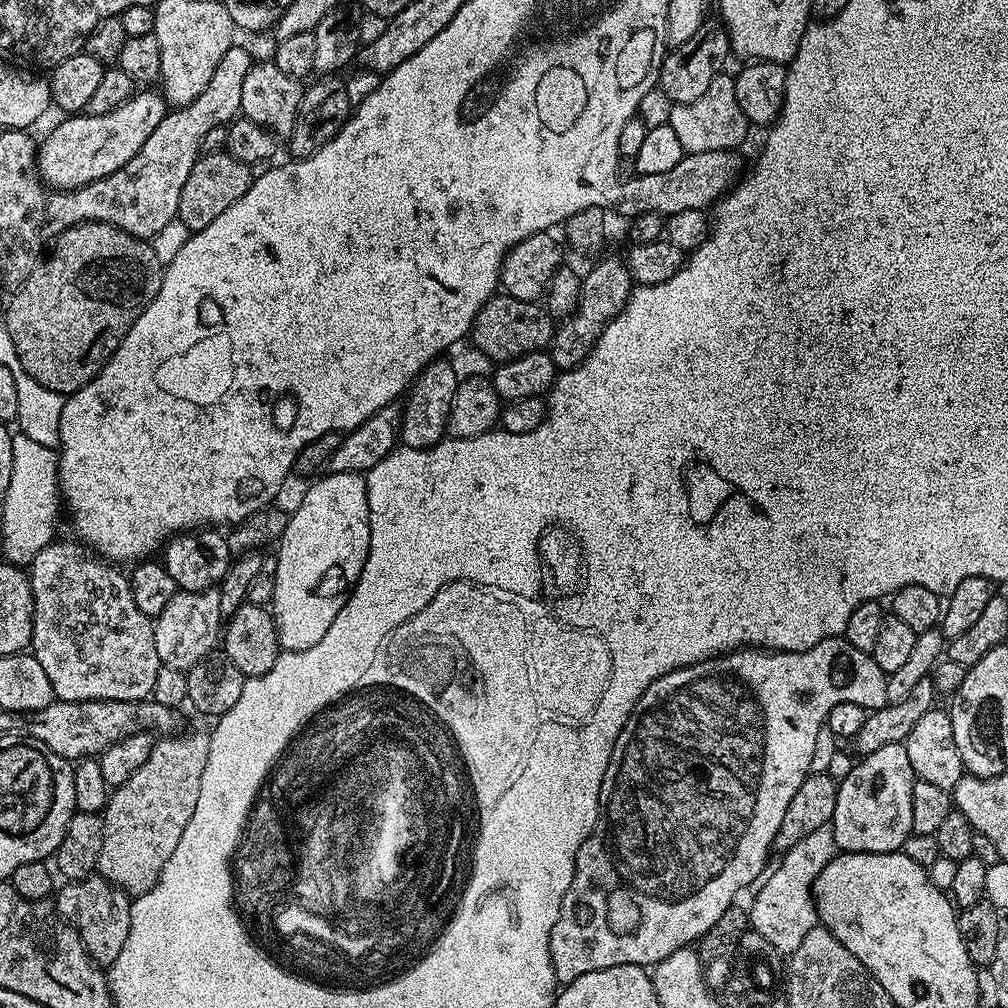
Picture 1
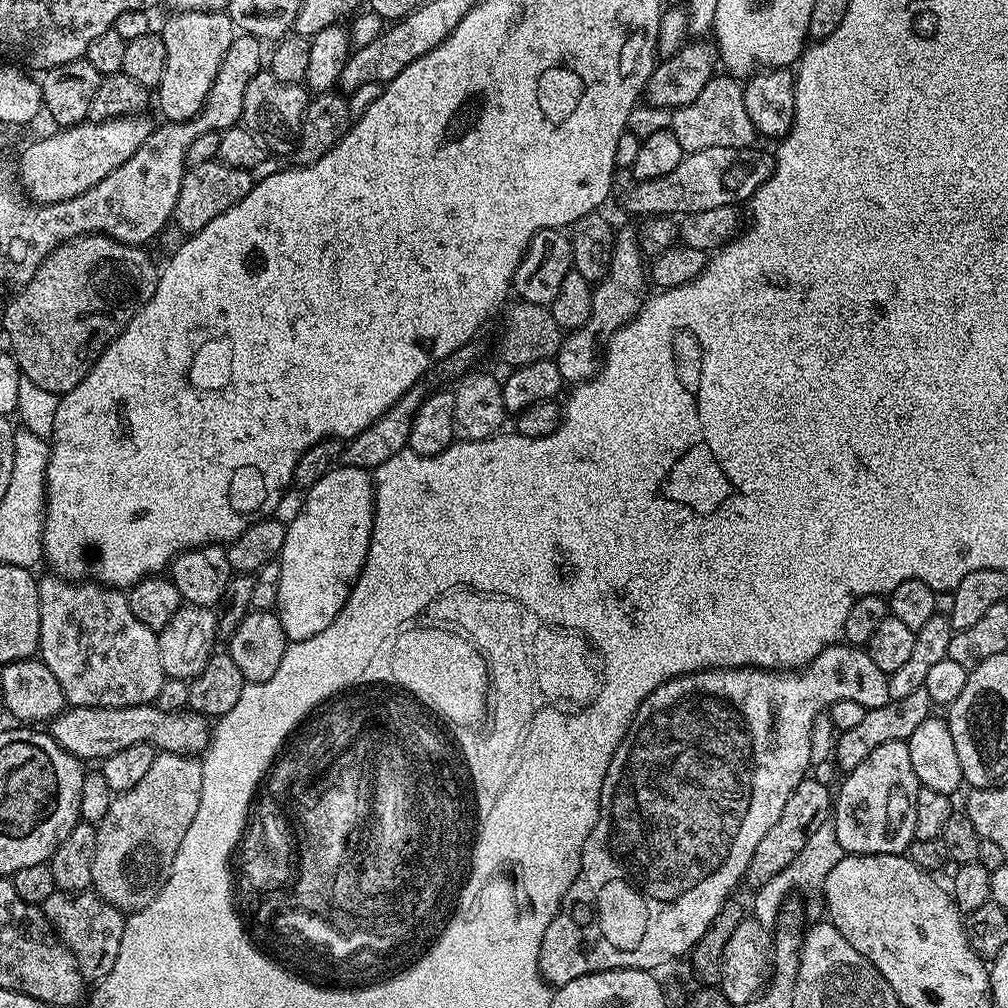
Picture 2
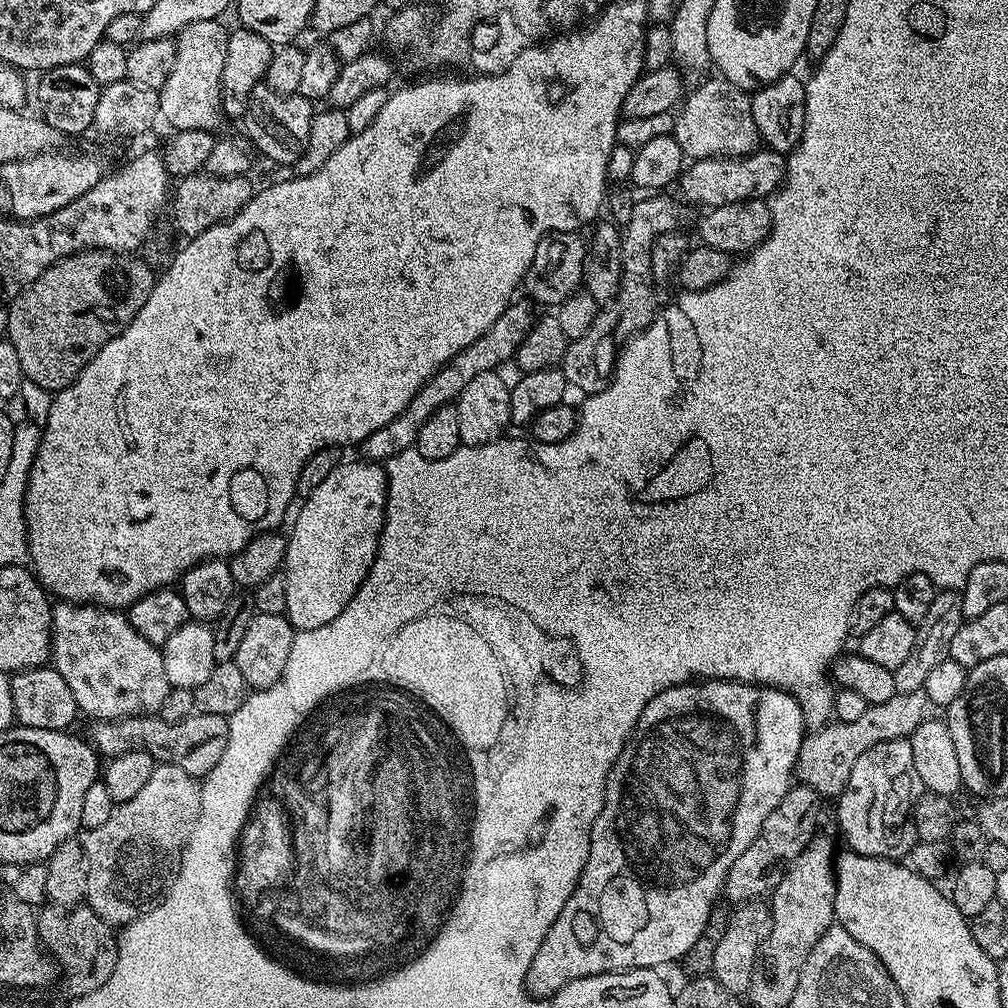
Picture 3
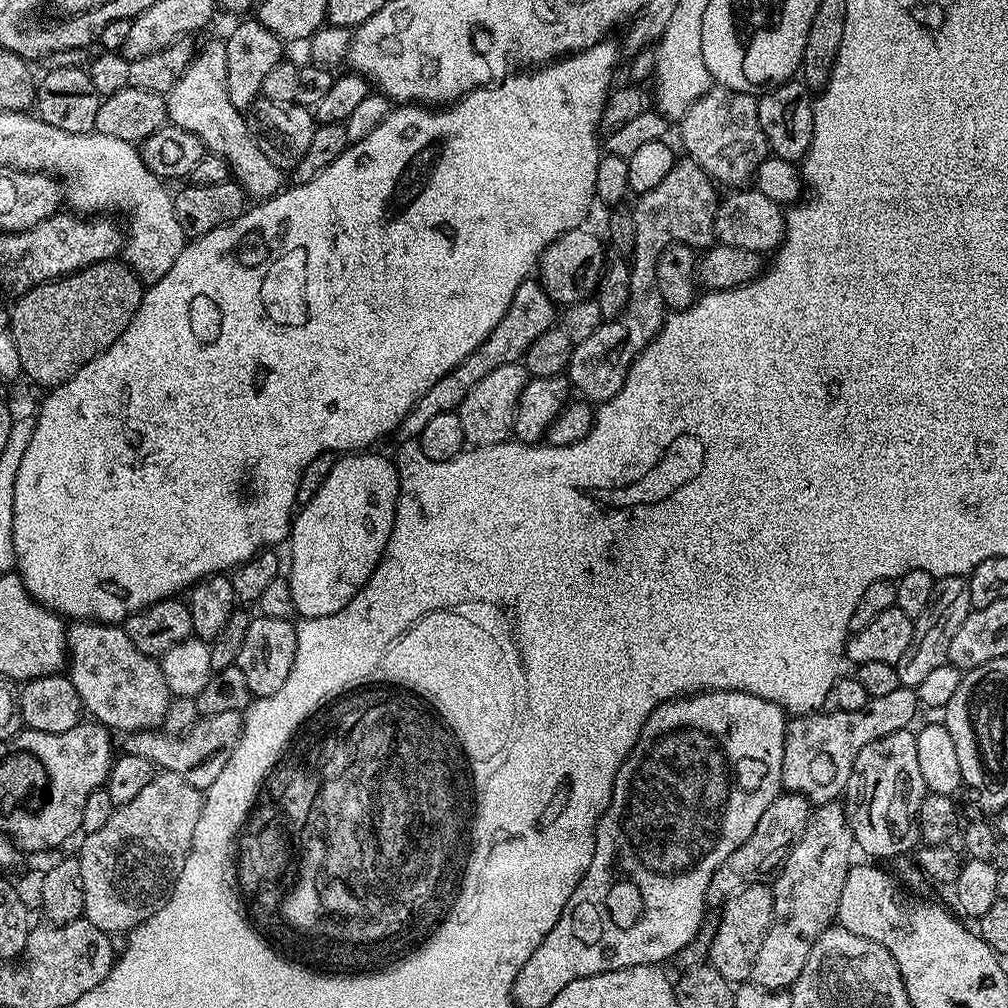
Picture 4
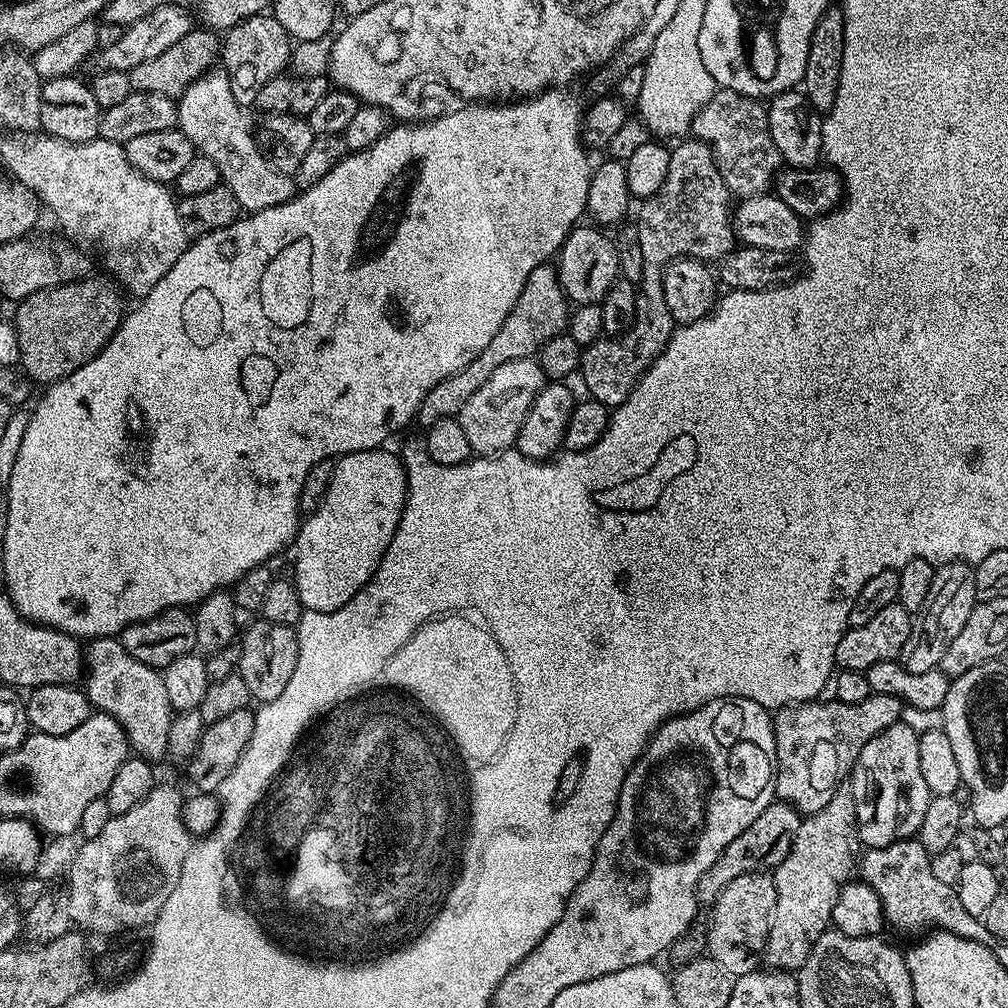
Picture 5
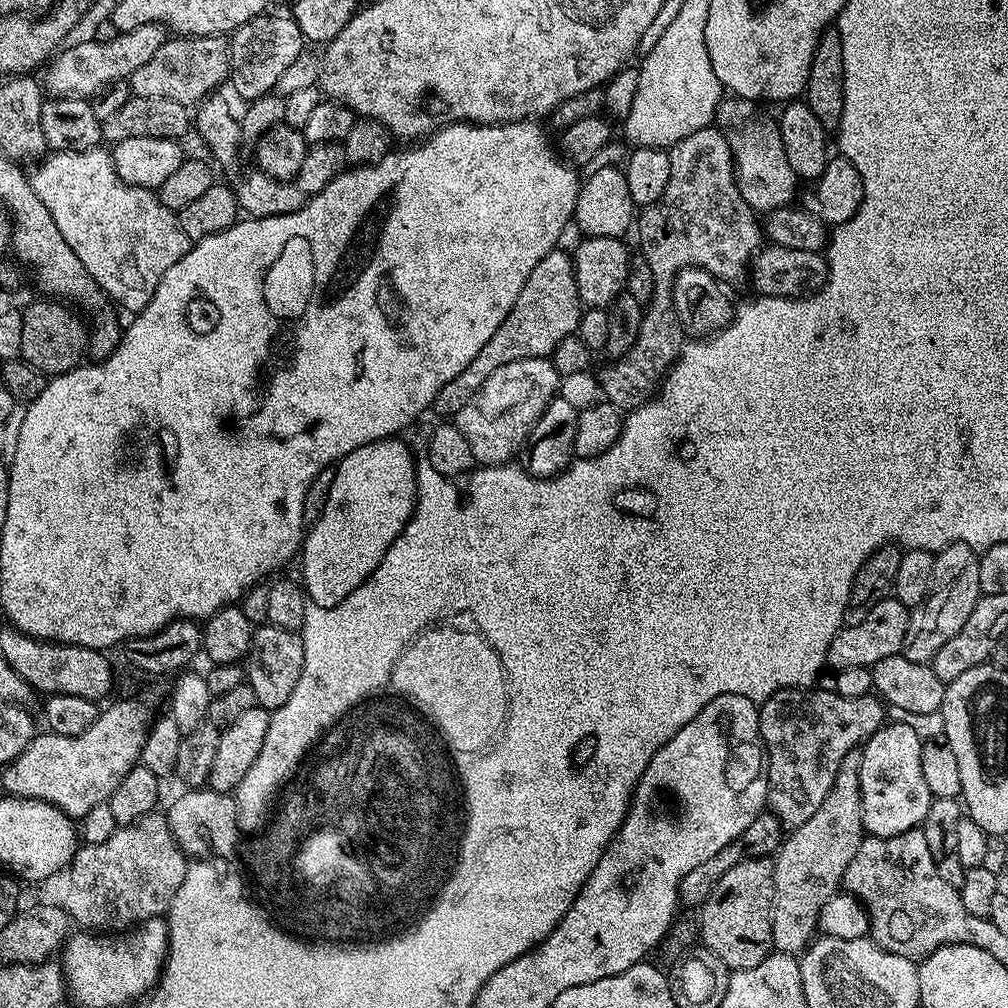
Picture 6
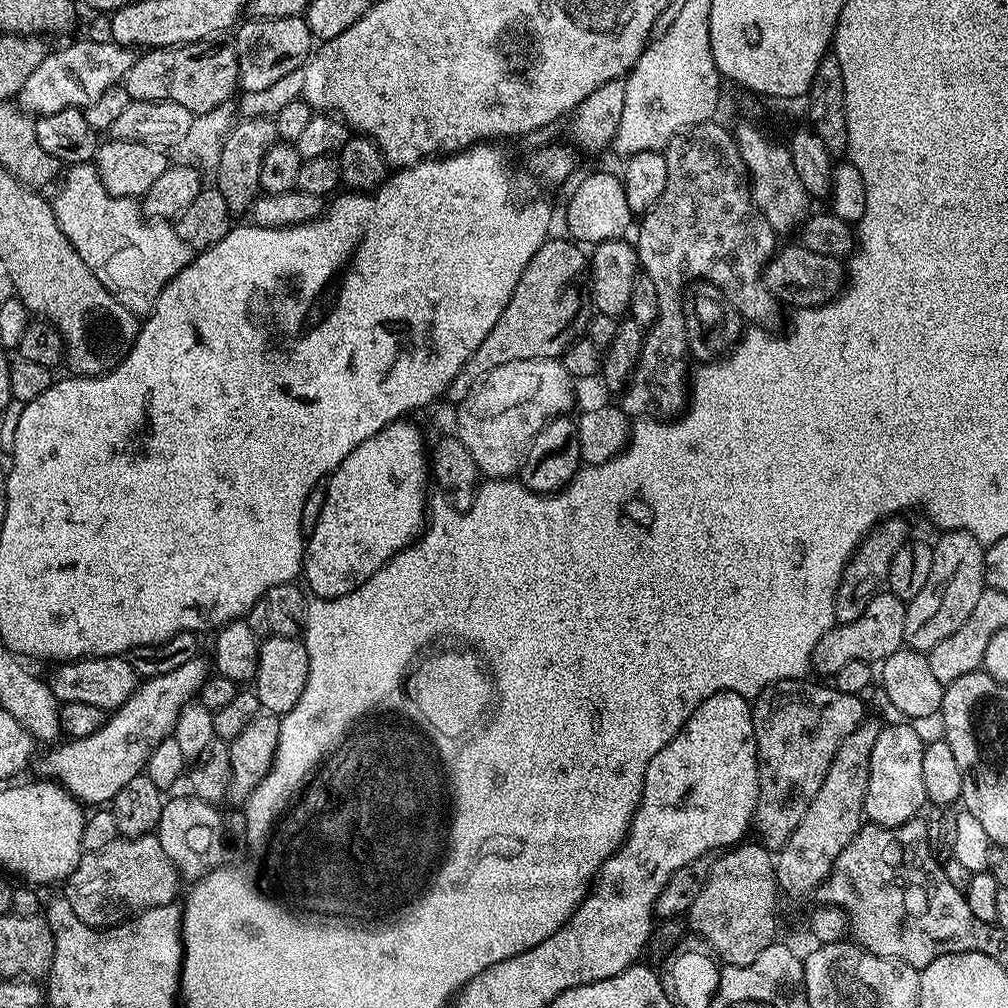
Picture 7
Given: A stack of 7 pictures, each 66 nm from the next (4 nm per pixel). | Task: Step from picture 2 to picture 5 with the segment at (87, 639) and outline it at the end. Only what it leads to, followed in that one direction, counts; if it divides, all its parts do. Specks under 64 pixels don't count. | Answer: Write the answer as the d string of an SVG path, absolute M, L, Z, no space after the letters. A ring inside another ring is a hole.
M111 636L87 641L84 662L86 679L82 687L88 693L93 709L120 721L128 735L131 751L139 759L149 762L165 759L174 709L170 697L166 695L163 675L157 669L146 666L146 662L138 662L134 654L122 647L119 639Z

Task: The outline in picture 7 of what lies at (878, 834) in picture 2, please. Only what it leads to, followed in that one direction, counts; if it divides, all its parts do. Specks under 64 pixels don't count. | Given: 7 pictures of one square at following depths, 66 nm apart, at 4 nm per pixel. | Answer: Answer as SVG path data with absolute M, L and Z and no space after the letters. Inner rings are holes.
M885 723L881 727L878 742L874 742L874 750L870 750L868 793L864 799L864 815L871 823L881 824L883 828L893 828L905 824L908 820L917 819L921 815L920 807L925 807L926 804L926 786L922 786L924 746L924 741L914 732L909 723L906 725Z

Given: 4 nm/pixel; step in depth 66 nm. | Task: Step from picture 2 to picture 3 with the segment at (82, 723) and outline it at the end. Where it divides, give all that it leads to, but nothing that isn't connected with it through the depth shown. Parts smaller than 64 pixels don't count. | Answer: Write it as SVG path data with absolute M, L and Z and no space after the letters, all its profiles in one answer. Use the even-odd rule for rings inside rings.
M196 712L176 724L167 724L159 714L149 714L127 716L121 720L102 720L91 726L90 743L101 757L111 758L118 754L143 750L157 762L173 764L197 778L203 778L210 770L214 770L228 741L228 717L205 712Z

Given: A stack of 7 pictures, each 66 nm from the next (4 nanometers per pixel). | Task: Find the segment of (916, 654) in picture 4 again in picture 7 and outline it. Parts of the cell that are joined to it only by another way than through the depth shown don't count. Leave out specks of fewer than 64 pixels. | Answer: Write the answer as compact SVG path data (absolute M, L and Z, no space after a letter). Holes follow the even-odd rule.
M945 531L940 541L935 541L932 553L934 554L934 566L930 566L930 578L926 578L926 586L918 590L914 599L907 601L905 610L905 628L903 630L903 643L916 652L925 654L931 653L938 642L953 634L966 618L974 610L974 605L978 603L978 598L983 594L986 587L984 582L984 554L985 545L974 538L974 534L969 532L949 532Z

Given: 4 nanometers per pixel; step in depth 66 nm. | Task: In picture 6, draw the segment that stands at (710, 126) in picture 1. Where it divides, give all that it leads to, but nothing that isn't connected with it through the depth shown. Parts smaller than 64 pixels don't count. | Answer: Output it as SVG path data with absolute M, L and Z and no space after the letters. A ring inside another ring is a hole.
M729 95L716 107L714 124L730 146L732 164L736 168L736 185L742 198L746 198L753 212L767 214L775 208L787 208L797 199L798 177L794 170L790 170L790 162L786 162L779 123L773 117L771 120L760 108L763 107L757 101Z

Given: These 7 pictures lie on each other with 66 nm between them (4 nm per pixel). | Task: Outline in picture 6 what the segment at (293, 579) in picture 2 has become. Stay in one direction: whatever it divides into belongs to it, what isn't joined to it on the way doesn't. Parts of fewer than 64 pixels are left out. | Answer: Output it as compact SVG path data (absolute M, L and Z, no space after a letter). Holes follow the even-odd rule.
M400 438L375 440L366 446L358 446L358 450L350 450L335 465L334 483L330 486L330 494L326 498L326 506L322 514L307 529L302 541L302 557L304 556L304 580L302 587L311 603L329 608L341 604L358 586L366 582L366 578L382 562L386 550L402 534L406 522L416 509L416 462L411 452Z

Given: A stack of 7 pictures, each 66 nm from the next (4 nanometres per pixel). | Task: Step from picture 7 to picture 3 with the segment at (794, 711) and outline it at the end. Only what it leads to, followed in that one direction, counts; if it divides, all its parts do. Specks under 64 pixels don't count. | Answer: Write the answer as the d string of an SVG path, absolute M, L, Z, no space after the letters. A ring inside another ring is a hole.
M923 690L896 692L886 698L886 702L870 704L866 714L854 722L829 722L824 728L809 731L796 759L795 779L813 788L821 798L839 797L850 778L850 770L854 770L854 762L858 762L870 746L878 746L878 742L907 740L929 715L929 707L928 695Z

